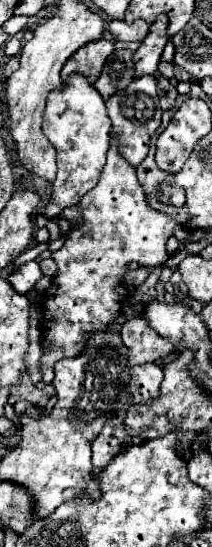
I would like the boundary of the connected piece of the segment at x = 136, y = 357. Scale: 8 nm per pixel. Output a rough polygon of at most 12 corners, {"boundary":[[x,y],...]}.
{"boundary":[[137,315],[123,323],[127,365],[153,363],[173,351]]}

